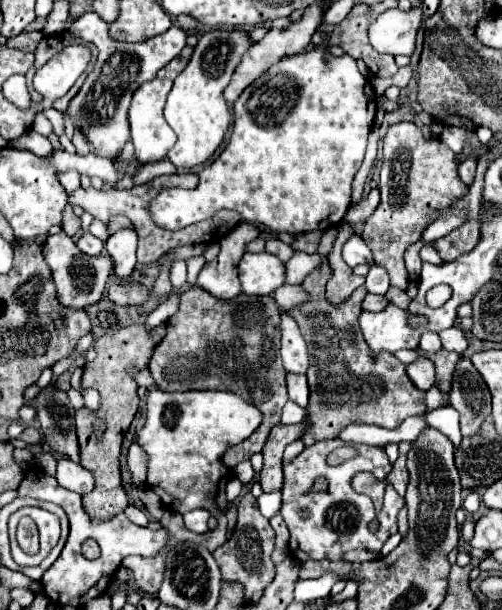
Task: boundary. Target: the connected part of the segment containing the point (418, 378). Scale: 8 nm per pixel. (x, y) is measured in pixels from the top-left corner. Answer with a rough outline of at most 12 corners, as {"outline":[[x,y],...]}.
{"outline":[[429,358],[407,364],[407,376],[419,390],[429,390],[435,366]]}

